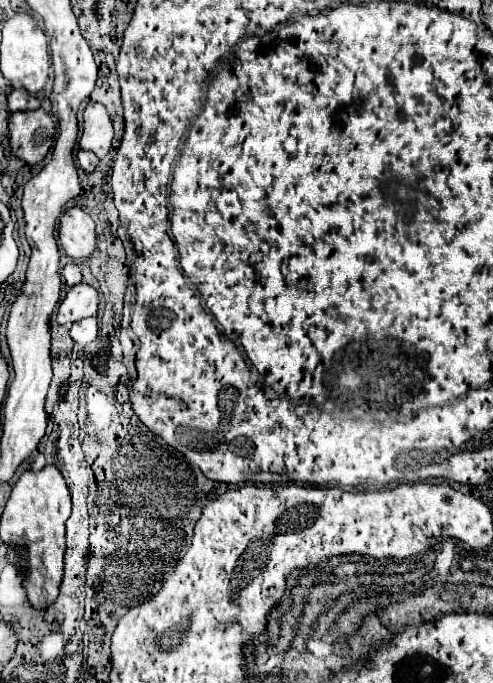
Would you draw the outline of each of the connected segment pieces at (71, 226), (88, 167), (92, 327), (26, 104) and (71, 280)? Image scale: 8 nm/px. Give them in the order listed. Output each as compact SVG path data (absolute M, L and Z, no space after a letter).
M72 207L58 221L58 239L70 259L82 261L96 249L96 223L86 211Z
M78 151L76 159L78 159L78 167L80 167L84 173L92 173L94 167L98 165L98 157L96 157L94 153L88 153L88 151Z
M96 317L76 321L76 325L70 327L70 337L74 339L74 343L80 343L80 345L96 341L96 337L98 337L98 321L96 321Z
M14 89L8 95L8 111L26 111L26 109L38 109L38 107L40 107L40 101L26 89Z
M68 263L64 269L62 269L62 275L66 279L68 285L76 285L80 279L82 279L82 273L80 273L80 267L76 263Z

